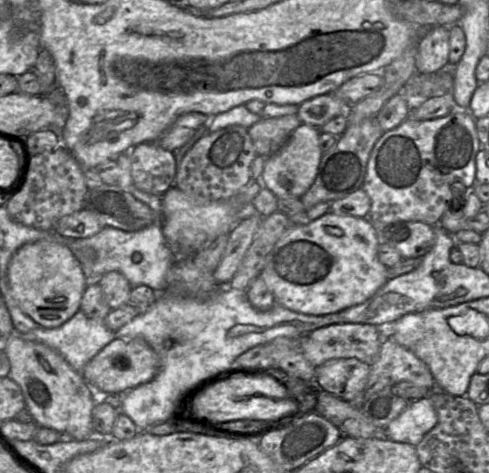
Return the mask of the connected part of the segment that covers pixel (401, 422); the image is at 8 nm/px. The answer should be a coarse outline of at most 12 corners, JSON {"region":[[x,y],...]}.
{"region":[[429,396],[386,425],[390,440],[416,446],[437,424]]}

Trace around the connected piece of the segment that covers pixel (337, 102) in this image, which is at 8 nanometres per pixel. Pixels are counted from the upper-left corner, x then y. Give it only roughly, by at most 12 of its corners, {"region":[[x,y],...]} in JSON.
{"region":[[330,92],[301,103],[302,124],[321,128],[351,105]]}

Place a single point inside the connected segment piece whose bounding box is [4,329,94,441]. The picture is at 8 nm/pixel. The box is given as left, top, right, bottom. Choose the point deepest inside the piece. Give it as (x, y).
(57, 396)

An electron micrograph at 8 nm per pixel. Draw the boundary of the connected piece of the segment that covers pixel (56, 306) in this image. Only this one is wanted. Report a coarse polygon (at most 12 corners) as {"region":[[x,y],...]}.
{"region":[[27,243],[12,297],[44,328],[79,310],[90,280],[71,250]]}

